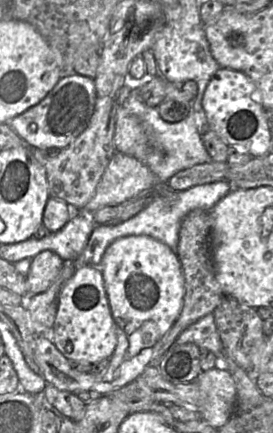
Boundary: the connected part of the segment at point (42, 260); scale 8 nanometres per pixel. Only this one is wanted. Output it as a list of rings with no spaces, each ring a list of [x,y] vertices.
[[[46,250],[37,254],[26,276],[29,295],[38,295],[56,281],[64,261],[54,252]]]

